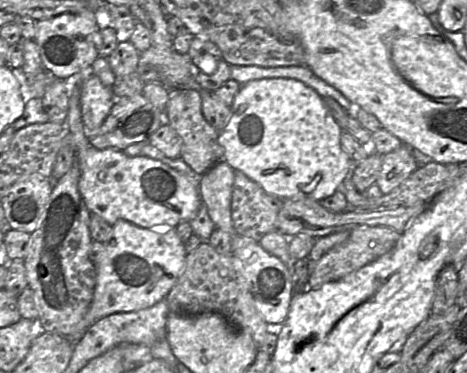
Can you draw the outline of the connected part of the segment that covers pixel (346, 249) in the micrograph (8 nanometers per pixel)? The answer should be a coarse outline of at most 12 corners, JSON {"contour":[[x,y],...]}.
{"contour":[[362,226],[329,250],[308,288],[337,281],[390,252],[402,233]]}

